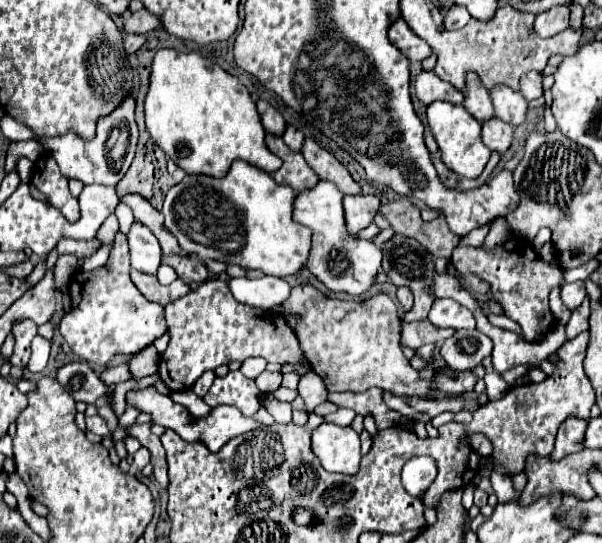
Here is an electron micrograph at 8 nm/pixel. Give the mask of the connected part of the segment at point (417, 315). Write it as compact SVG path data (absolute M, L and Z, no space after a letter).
M395 235L391 241L387 241L383 245L383 271L389 275L389 281L395 281L397 285L409 287L411 293L415 295L415 305L413 305L413 309L409 313L405 313L403 321L409 323L409 321L423 321L423 319L427 319L427 315L431 311L431 305L435 301L433 279L437 275L431 253L419 241L415 241L411 237Z

